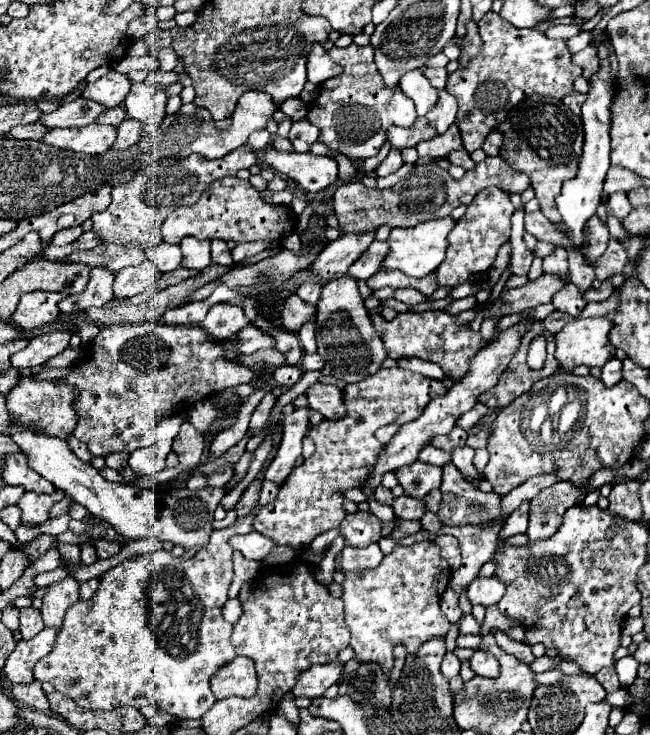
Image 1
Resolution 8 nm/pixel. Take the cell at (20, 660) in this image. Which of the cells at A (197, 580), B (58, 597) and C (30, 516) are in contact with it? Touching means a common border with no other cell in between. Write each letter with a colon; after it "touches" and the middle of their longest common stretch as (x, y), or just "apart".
A: touches (45, 654)
B: touches (51, 627)
C: apart

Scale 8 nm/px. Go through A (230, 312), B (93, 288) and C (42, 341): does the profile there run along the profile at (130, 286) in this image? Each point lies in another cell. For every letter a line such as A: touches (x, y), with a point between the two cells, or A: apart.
A: apart
B: touches (112, 287)
C: apart

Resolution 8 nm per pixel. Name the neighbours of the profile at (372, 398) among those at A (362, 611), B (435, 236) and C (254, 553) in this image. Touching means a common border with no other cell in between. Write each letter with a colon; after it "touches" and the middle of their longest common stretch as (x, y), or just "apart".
A: apart
B: apart
C: touches (264, 535)

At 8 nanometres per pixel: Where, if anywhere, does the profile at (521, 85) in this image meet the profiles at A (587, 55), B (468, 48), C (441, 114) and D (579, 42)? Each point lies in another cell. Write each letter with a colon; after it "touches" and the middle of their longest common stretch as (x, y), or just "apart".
A: touches (577, 64)
B: touches (481, 46)
C: touches (457, 103)
D: touches (568, 48)

